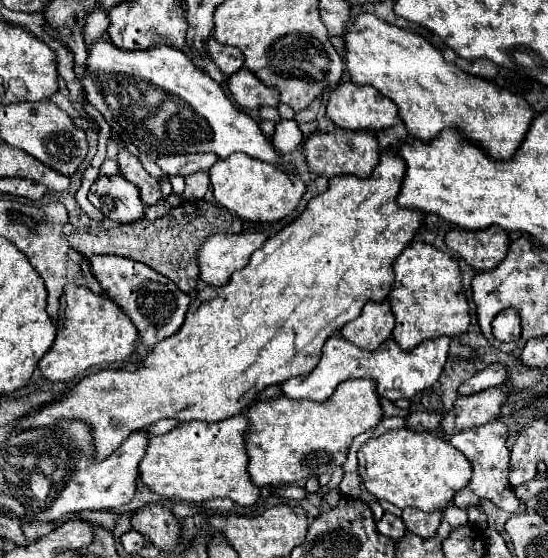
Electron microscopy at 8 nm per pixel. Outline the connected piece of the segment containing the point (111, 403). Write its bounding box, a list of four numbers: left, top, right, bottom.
[23,151,423,461]

